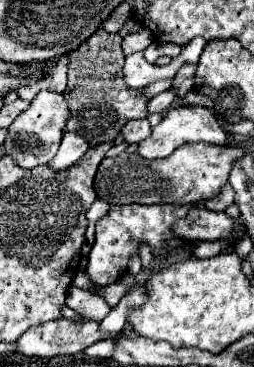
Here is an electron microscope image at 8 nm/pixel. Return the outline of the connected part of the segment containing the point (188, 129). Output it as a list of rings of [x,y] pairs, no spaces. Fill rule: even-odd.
[[[193,105],[173,107],[167,111],[163,121],[157,127],[153,127],[151,135],[139,143],[137,153],[145,159],[161,159],[161,157],[171,155],[171,151],[175,151],[175,147],[181,147],[185,143],[203,141],[203,143],[211,143],[211,145],[225,145],[227,139],[229,139],[227,133],[223,131],[223,127],[219,125],[219,121],[215,119],[215,115],[209,109],[193,107]]]

